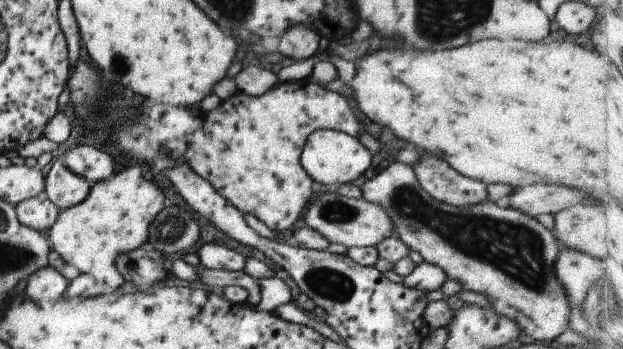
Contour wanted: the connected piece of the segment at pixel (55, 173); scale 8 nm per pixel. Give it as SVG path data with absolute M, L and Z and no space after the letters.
M62 159L54 161L44 181L49 201L60 211L82 203L89 196L92 187L83 177L69 172L69 169L64 167Z

